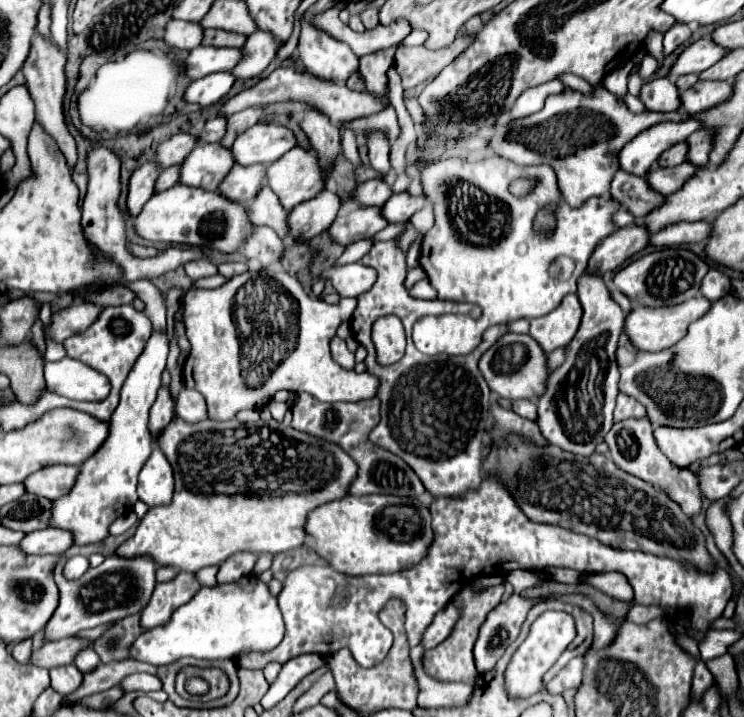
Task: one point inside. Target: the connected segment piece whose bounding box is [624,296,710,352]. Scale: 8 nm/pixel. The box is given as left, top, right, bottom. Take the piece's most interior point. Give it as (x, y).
(648, 329)

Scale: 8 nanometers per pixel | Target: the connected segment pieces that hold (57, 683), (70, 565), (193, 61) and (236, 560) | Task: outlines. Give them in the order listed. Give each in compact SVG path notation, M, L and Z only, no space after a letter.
M74 664L58 666L58 668L50 670L50 680L52 680L52 688L60 696L68 696L82 682L82 672L78 668L74 668Z
M74 556L74 558L70 558L68 562L66 562L66 566L64 566L64 576L66 576L66 580L78 580L86 570L88 570L88 558L84 558L84 556Z
M192 48L184 60L184 74L190 80L198 80L214 72L228 72L230 64L236 64L238 52L236 48Z
M238 552L226 560L226 564L220 564L218 570L218 584L228 584L234 580L240 580L242 576L248 576L258 560L258 554L252 552Z

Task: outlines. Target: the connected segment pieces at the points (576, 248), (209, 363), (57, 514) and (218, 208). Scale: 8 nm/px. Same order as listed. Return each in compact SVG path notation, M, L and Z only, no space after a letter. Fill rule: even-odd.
M498 156L484 158L480 162L466 162L458 158L438 160L424 164L420 168L420 182L422 192L430 204L434 204L434 228L422 240L422 254L420 264L428 274L430 284L437 291L437 297L442 300L456 302L472 302L482 308L482 320L488 326L494 324L508 324L518 318L540 318L552 312L562 296L568 292L576 292L576 280L586 270L586 260L590 252L604 240L612 230L612 214L618 210L618 204L610 198L590 198L580 208L570 208L566 202L558 204L556 210L556 230L552 236L540 236L532 230L532 222L536 212L546 206L550 200L560 200L556 176L550 166L518 166L502 160ZM518 178L534 178L536 186L526 196L510 194L508 186ZM558 258L570 258L574 268L566 278L562 272L554 268Z
M260 268L248 270L240 276L230 278L220 288L198 290L192 288L184 296L184 326L186 338L190 342L190 356L184 362L184 386L198 390L206 400L206 410L210 420L232 420L236 412L244 408L260 410L264 408L278 390L306 392L320 402L358 402L374 398L378 388L378 378L370 374L356 374L336 364L330 356L330 338L336 334L342 322L348 322L354 312L354 298L340 298L338 304L330 306L324 300L310 296L300 282L284 270ZM242 288L242 352L238 328L234 322L234 296Z
M156 330L144 352L138 356L136 364L132 366L122 390L120 390L120 404L110 418L110 430L104 444L80 466L76 476L74 488L52 502L50 510L50 526L68 530L72 534L74 544L96 544L108 536L110 524L128 514L138 500L136 484L138 472L142 464L148 460L152 452L152 434L148 430L148 410L156 400L156 392L160 388L160 374L166 368L168 356L168 332Z
M176 184L162 194L154 194L134 220L136 234L150 242L188 244L220 252L236 252L242 248L242 240L252 232L250 220L246 220L244 204L234 204L218 192L202 192Z

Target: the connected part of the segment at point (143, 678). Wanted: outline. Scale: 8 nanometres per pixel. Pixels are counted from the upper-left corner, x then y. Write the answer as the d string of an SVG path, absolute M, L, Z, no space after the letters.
M132 674L128 678L124 678L124 682L120 684L124 688L124 692L132 692L132 690L142 690L142 692L150 692L150 690L160 690L162 682L158 676L154 674Z

